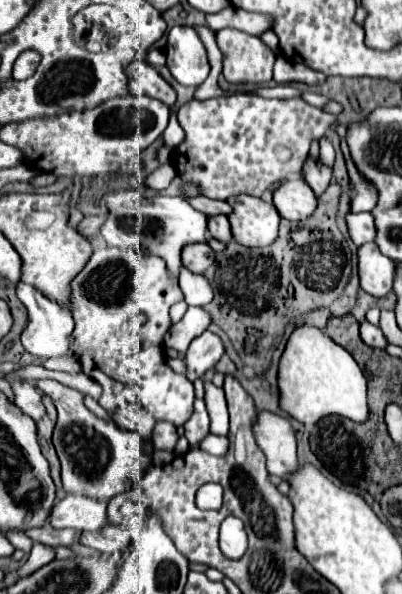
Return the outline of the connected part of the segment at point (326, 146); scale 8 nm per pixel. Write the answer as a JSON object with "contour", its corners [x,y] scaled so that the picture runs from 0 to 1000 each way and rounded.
{"contour":[[[801,231],[801,237],[796,237],[796,268],[821,281],[831,278],[831,251],[826,251],[826,241],[816,231]]]}

